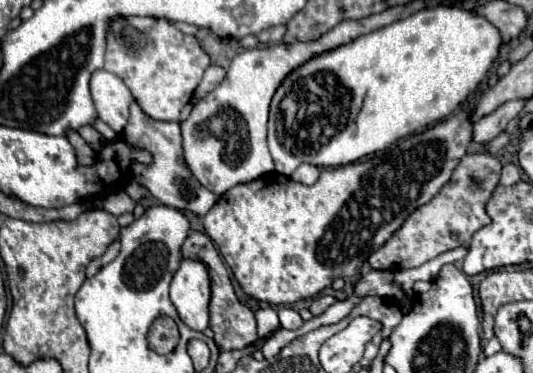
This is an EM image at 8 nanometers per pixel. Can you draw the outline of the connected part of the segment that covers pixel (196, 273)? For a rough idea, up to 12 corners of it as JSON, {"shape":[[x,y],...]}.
{"shape":[[183,260],[171,282],[179,318],[197,332],[209,326],[209,274]]}

